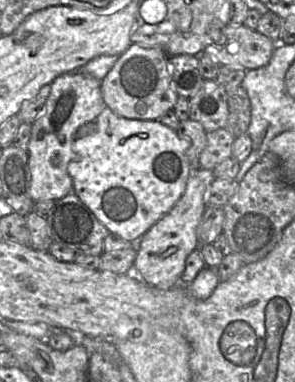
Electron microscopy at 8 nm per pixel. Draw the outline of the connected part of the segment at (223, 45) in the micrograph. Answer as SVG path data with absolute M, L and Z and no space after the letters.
M227 24L221 31L220 41L206 46L204 53L213 57L219 65L245 70L266 65L276 43L244 24Z

